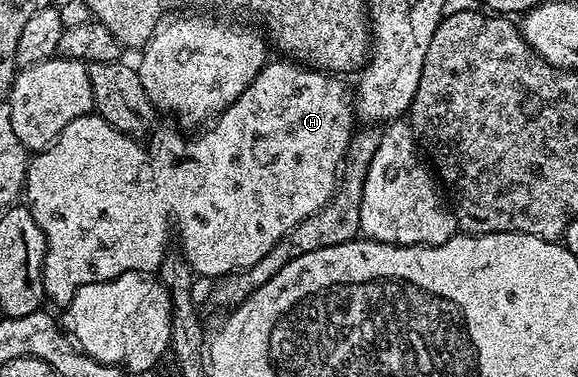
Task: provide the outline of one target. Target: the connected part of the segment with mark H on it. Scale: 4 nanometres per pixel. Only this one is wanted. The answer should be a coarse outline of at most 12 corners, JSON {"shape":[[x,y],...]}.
{"shape":[[269,61],[200,139],[31,156],[44,293],[252,267],[338,190],[350,91]]}

